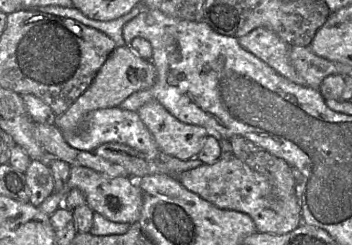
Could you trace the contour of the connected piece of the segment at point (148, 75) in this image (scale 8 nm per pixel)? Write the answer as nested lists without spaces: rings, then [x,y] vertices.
[[[130,45],[116,47],[89,87],[61,115],[56,117],[55,125],[63,132],[82,132],[86,129],[86,120],[90,112],[119,107],[119,105],[135,92],[150,88],[156,81],[157,72],[151,60],[140,57]]]

